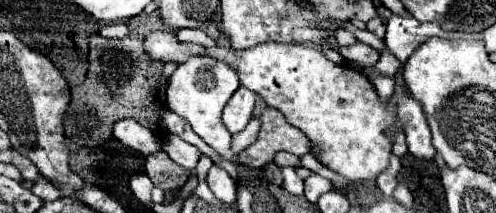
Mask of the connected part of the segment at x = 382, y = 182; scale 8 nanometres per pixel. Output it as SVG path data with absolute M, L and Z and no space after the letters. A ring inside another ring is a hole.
M391 155L391 161L389 161L389 167L377 177L377 187L381 189L381 193L385 197L391 197L393 195L393 189L395 189L395 175L399 173L401 169L401 161L397 155Z

